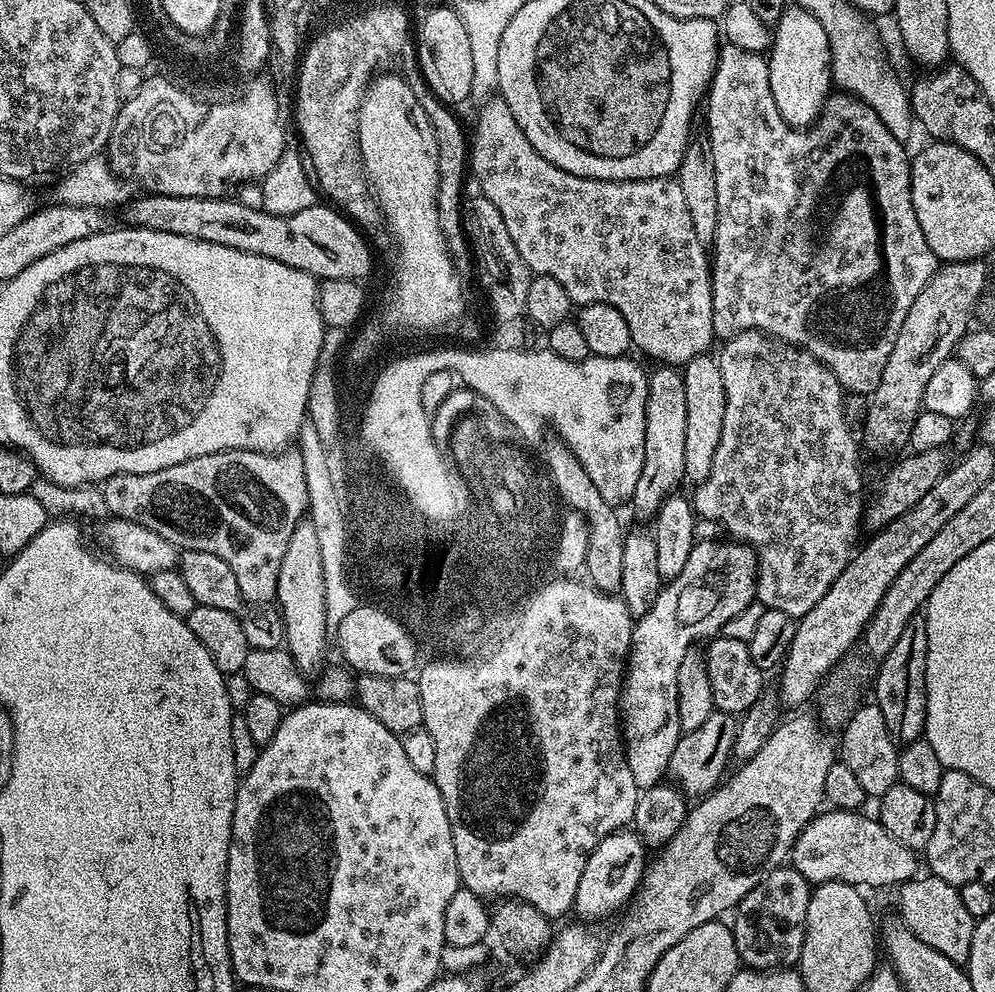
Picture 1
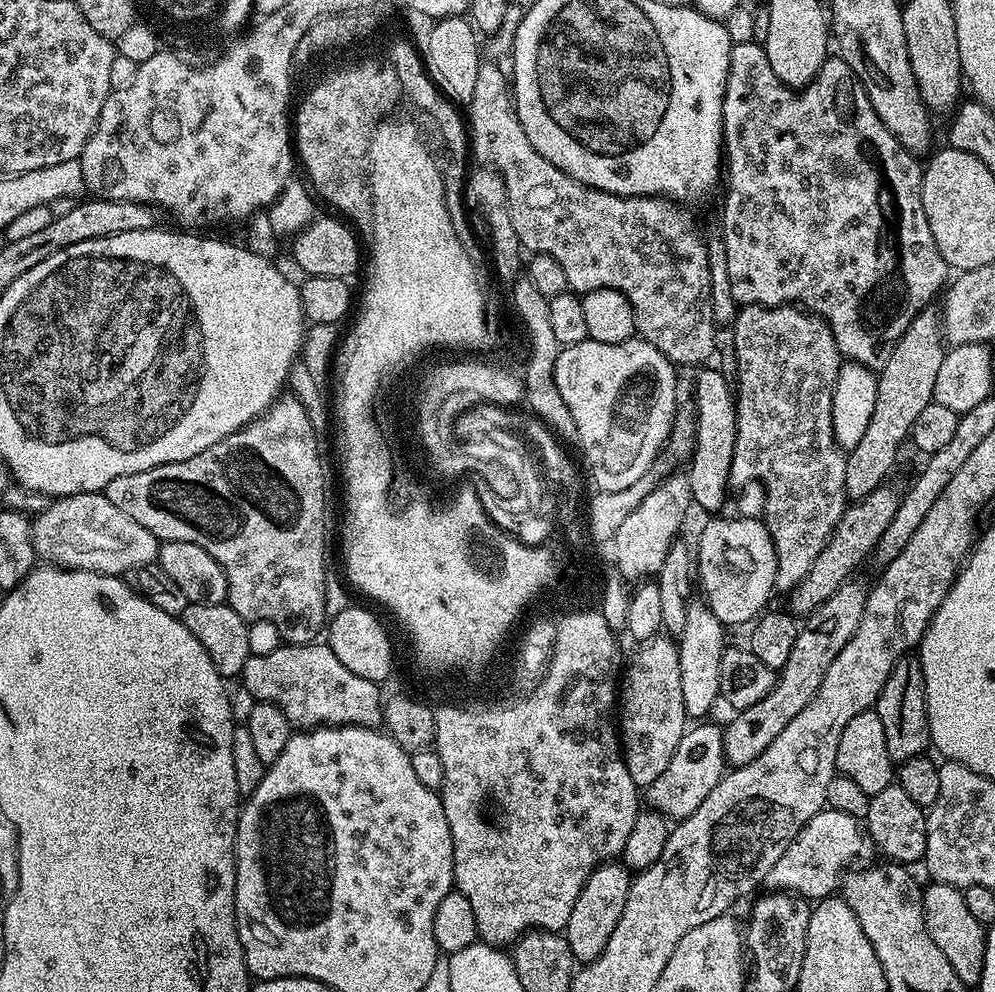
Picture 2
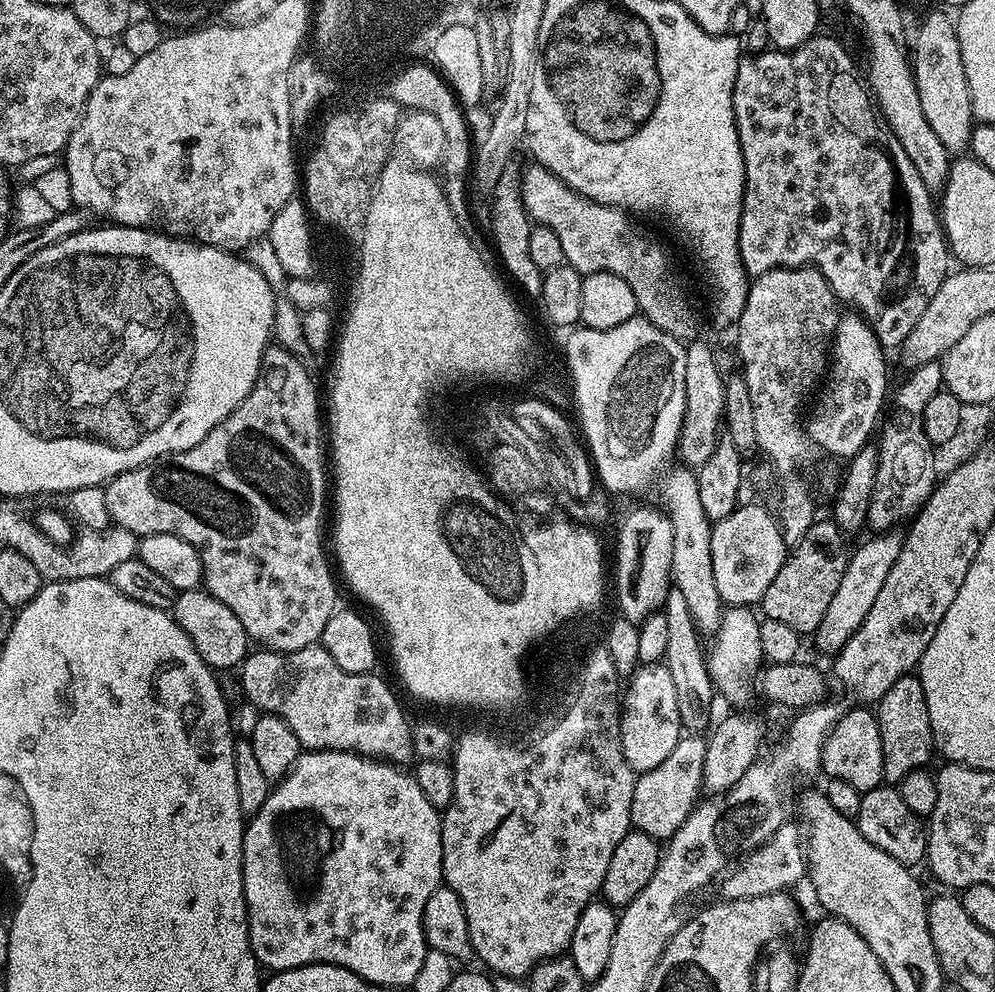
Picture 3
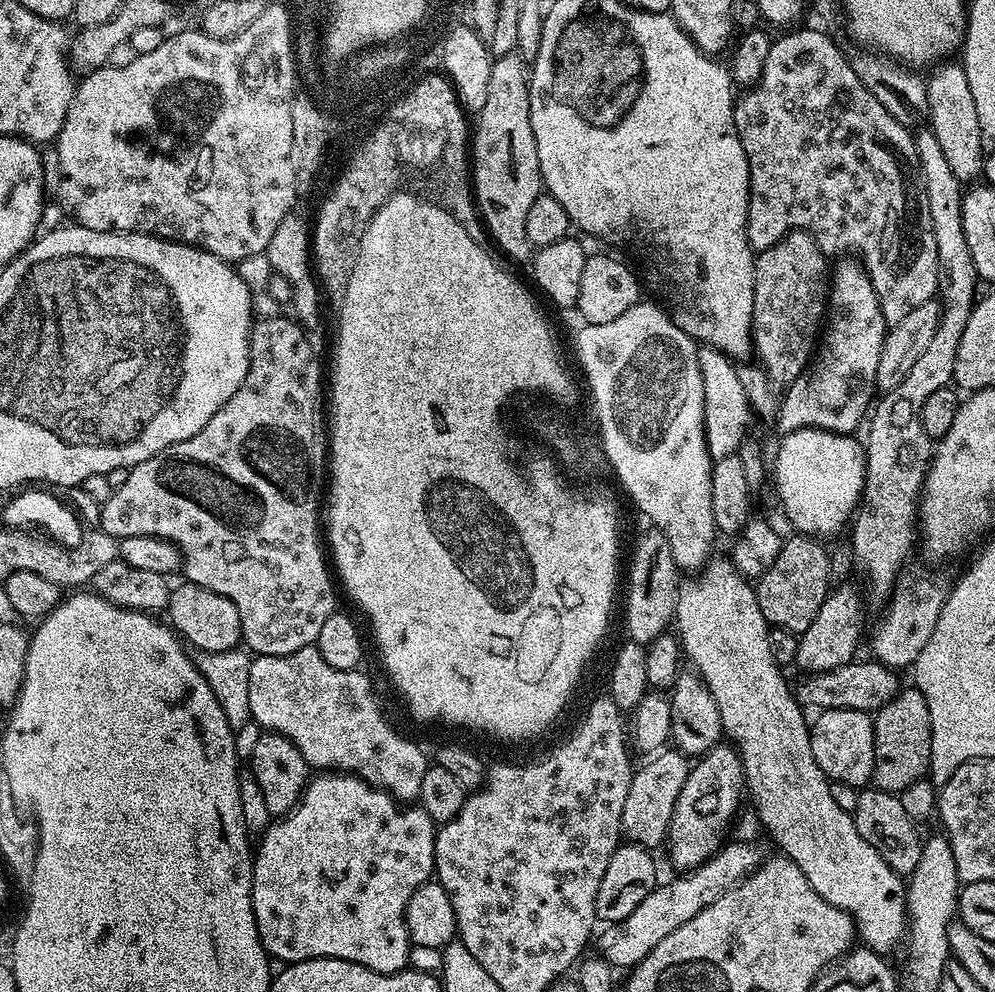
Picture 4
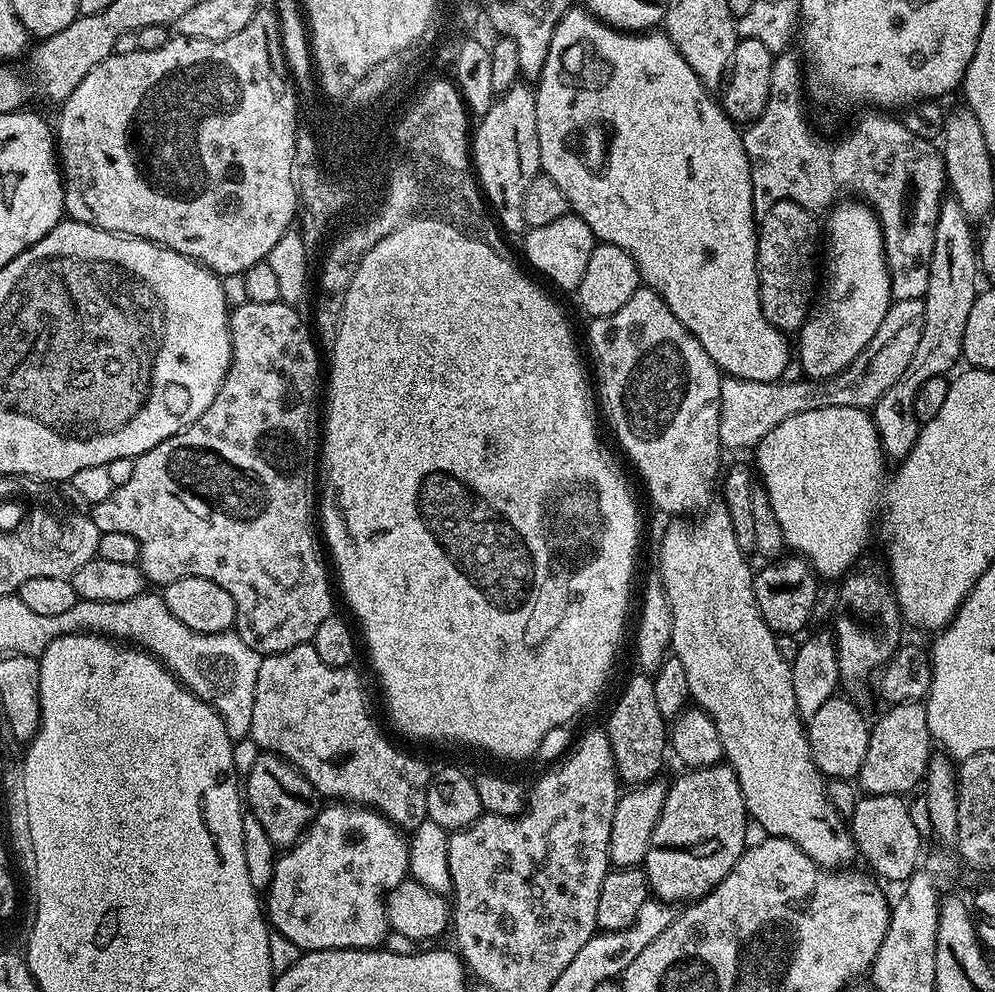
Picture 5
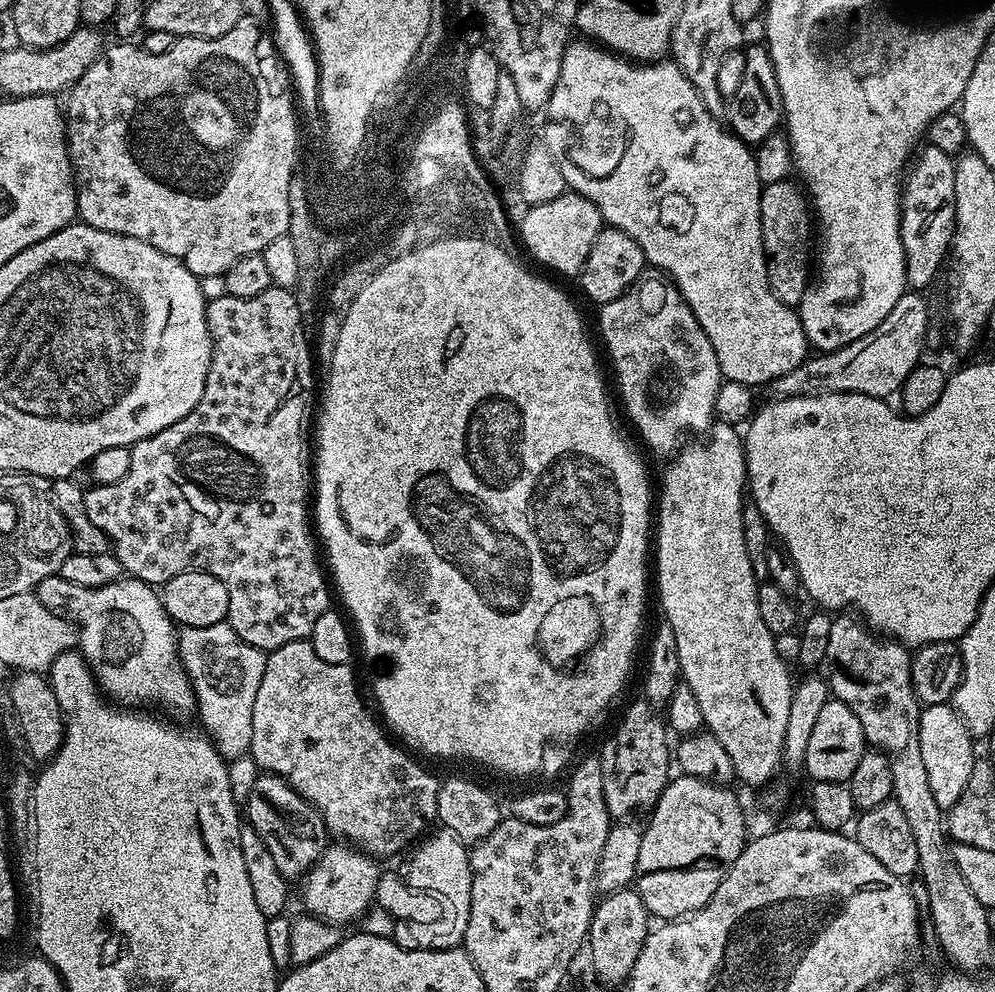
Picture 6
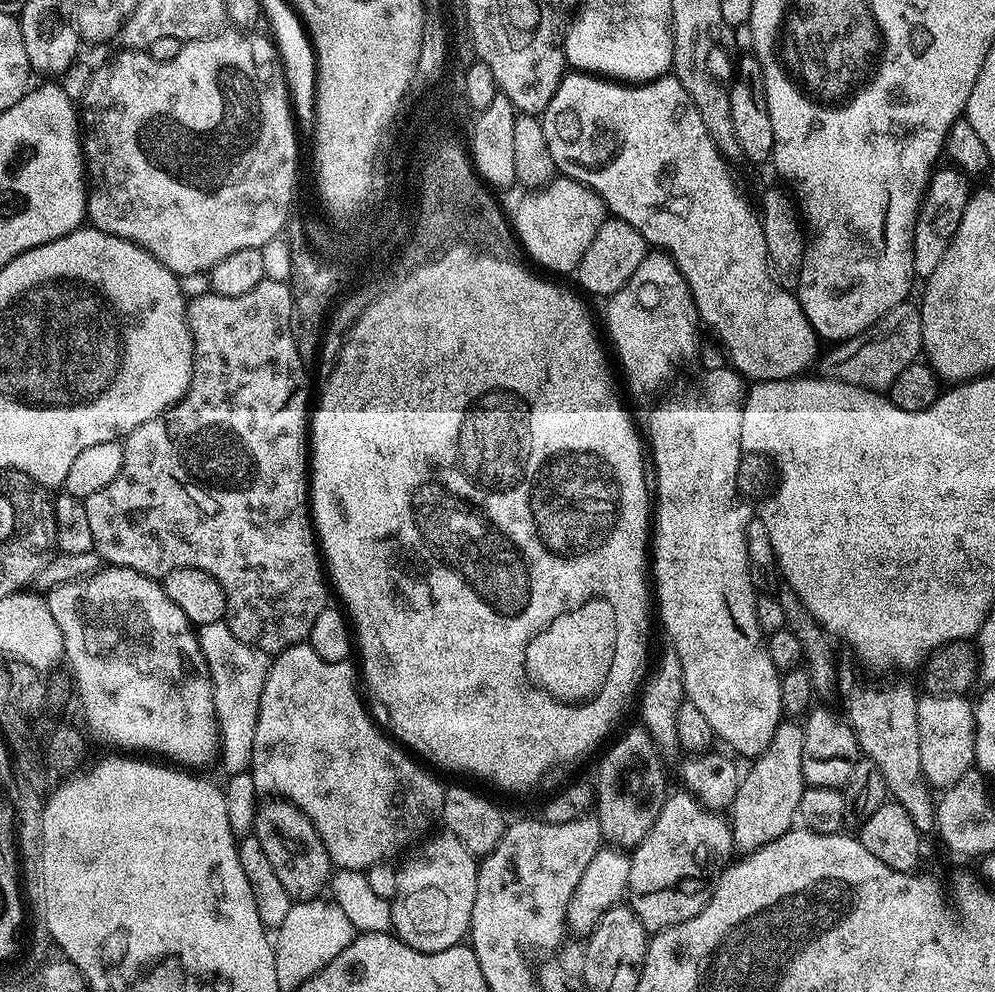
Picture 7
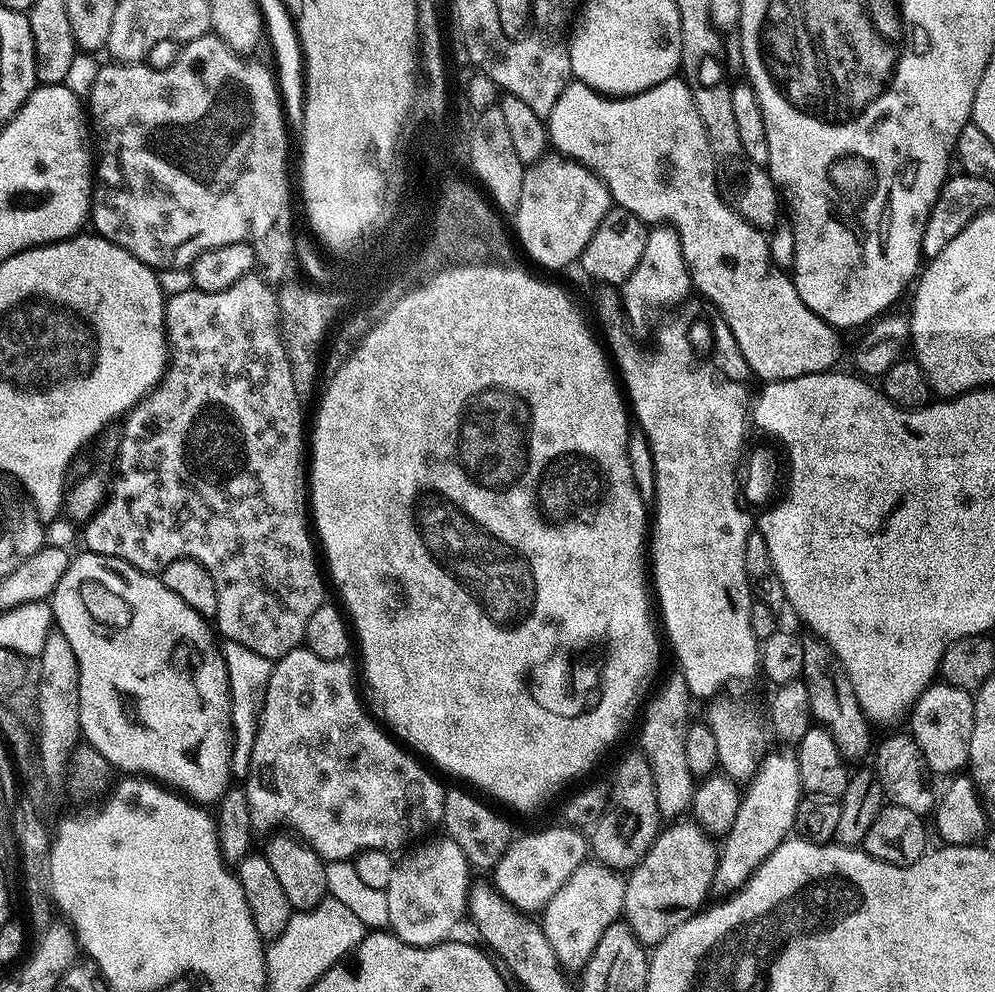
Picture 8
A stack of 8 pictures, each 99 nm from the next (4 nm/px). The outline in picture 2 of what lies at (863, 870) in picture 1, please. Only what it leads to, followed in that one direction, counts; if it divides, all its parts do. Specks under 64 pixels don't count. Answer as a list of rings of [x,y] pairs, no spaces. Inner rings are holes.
[[[825,806],[818,814],[814,814],[814,818],[810,818],[808,825],[793,838],[790,846],[786,846],[782,858],[778,858],[770,874],[766,874],[763,887],[794,892],[809,902],[819,902],[837,891],[849,869],[861,862],[871,861],[872,852],[874,856],[874,845],[868,839],[861,821]]]

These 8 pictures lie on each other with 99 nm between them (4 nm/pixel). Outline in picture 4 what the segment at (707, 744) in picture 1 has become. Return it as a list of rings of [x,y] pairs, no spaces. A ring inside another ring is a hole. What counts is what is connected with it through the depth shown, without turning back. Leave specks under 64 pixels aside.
[[[661,750],[645,760],[648,761],[641,768],[639,765],[633,771],[630,790],[626,790],[620,831],[625,841],[656,850],[660,843],[663,845],[668,839],[668,827],[678,802],[678,794],[682,794],[682,786],[686,786],[690,760],[683,752],[675,750]]]

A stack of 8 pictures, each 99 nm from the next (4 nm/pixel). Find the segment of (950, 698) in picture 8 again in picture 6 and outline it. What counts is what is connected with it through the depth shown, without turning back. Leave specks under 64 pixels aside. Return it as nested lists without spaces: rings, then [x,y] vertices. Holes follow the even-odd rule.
[[[951,703],[930,704],[921,711],[918,726],[918,746],[922,746],[922,763],[926,765],[926,774],[930,778],[930,790],[934,793],[934,802],[942,809],[950,809],[958,798],[962,798],[962,790],[966,790],[966,782],[970,782],[970,770],[974,770],[974,762],[978,752],[972,749],[974,737],[964,724],[964,719],[956,713]]]

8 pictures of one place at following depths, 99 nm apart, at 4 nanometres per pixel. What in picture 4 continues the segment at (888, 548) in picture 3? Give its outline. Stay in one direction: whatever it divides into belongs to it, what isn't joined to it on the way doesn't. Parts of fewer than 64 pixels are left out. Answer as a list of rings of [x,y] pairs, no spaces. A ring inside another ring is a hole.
[[[846,583],[840,588],[833,588],[822,602],[822,610],[804,632],[799,633],[798,654],[795,667],[809,672],[829,672],[832,668],[840,668],[843,664],[853,663],[856,643],[860,640],[860,630],[864,624],[865,601],[859,587],[852,588]]]

